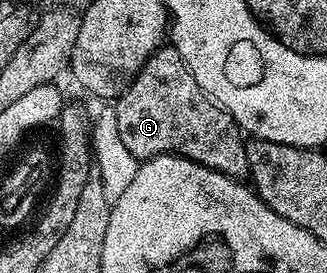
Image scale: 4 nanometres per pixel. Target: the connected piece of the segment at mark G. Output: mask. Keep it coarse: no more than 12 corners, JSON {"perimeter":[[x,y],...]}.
{"perimeter":[[176,49],[114,108],[137,159],[174,153],[249,176],[245,134]]}

